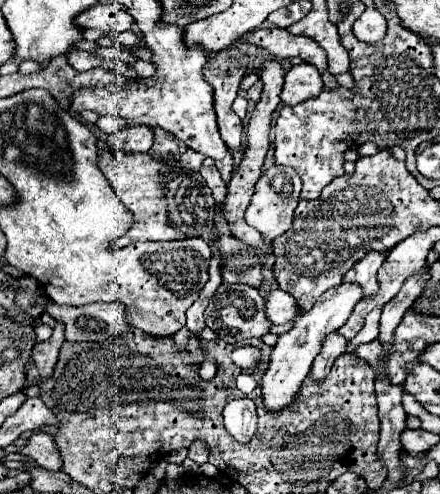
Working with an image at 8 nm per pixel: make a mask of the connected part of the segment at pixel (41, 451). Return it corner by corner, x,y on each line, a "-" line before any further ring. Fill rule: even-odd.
47,432
31,434
27,444
23,448
19,448
19,452
33,458
41,468
45,468
49,472
61,470
61,456
59,456
57,444
55,444
53,436

